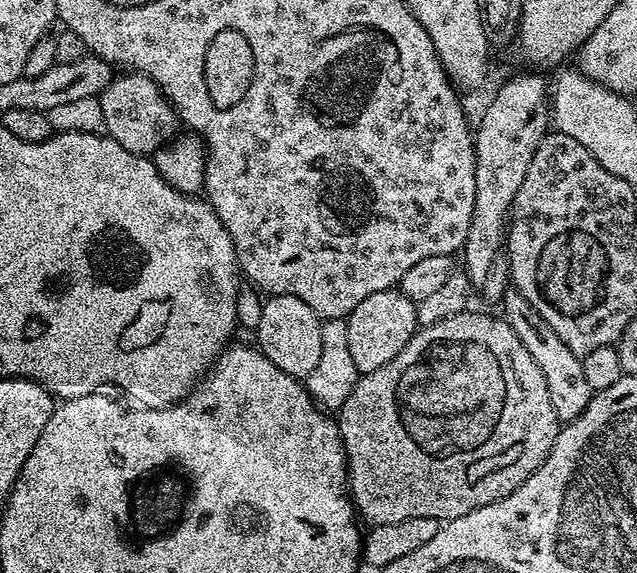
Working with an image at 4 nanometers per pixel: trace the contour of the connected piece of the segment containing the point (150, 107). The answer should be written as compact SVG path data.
M147 73L117 74L98 98L102 105L103 130L122 149L130 149L135 155L155 156L156 150L176 138L181 130L180 116L172 108L172 102Z

